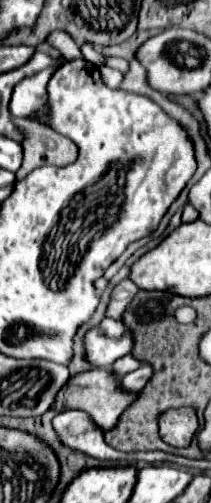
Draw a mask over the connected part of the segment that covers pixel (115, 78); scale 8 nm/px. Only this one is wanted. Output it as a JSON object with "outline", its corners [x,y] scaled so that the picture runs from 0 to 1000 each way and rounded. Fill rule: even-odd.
{"outline":[[[493,131],[474,137],[474,143],[502,171],[521,177],[559,177],[569,173],[583,159],[583,147],[569,141]]]}

